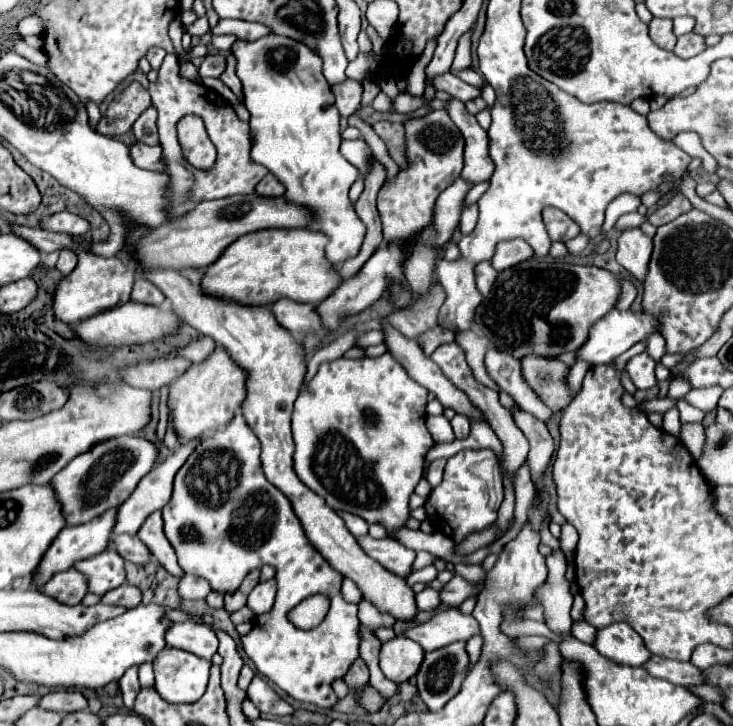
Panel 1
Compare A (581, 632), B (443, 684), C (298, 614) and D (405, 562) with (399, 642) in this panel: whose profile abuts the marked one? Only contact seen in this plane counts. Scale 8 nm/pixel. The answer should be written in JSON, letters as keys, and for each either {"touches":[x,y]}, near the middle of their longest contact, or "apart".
{"A":"apart","B":{"touches":[421,664]},"C":"apart","D":"apart"}

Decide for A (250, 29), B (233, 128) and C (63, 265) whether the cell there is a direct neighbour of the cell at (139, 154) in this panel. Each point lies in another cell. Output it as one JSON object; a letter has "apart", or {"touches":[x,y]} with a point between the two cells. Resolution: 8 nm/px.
{"A":"apart","B":{"touches":[161,157]},"C":"apart"}

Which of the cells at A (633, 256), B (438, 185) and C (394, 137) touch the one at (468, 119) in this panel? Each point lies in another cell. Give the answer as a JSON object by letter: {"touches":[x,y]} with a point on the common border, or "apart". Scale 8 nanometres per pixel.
{"A":"apart","B":{"touches":[462,137]},"C":"apart"}

